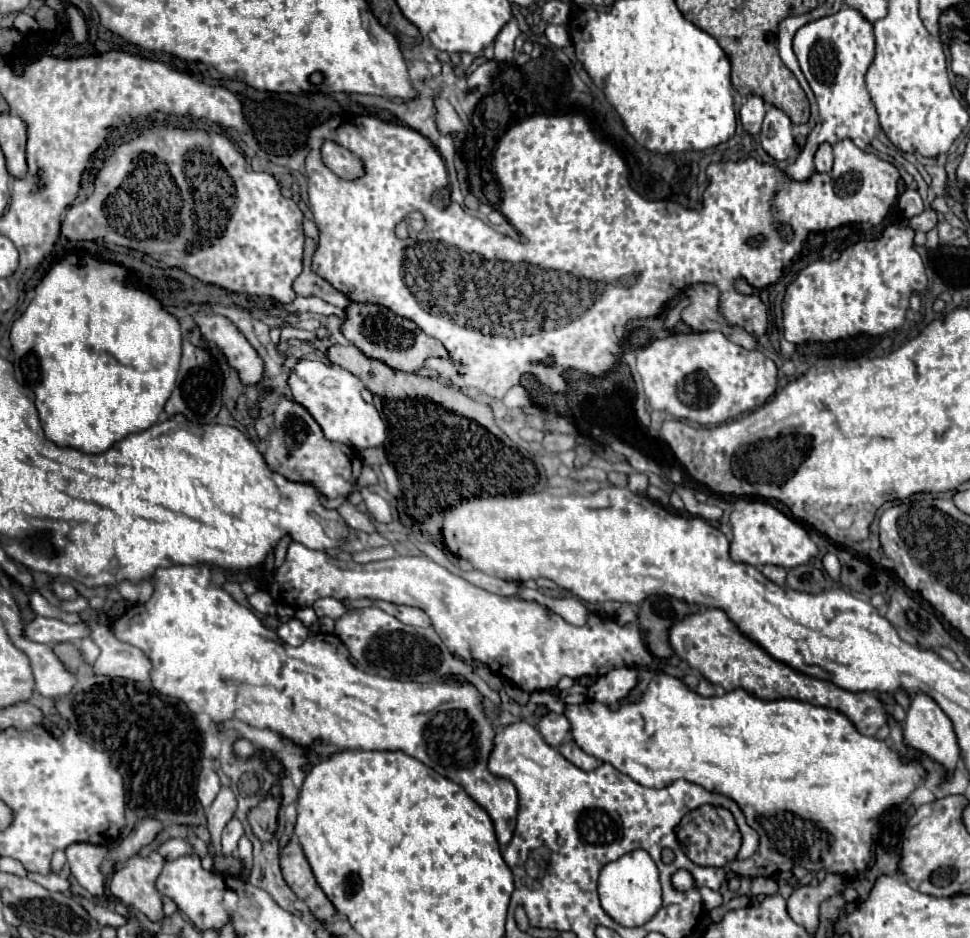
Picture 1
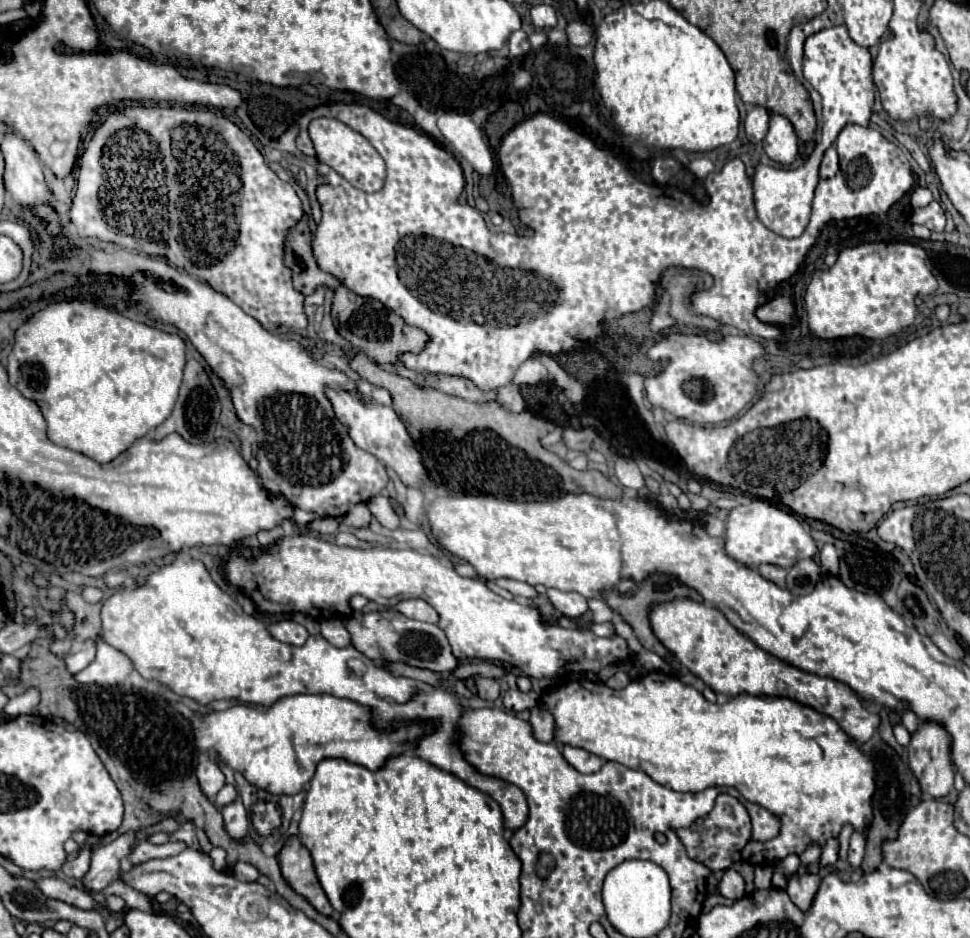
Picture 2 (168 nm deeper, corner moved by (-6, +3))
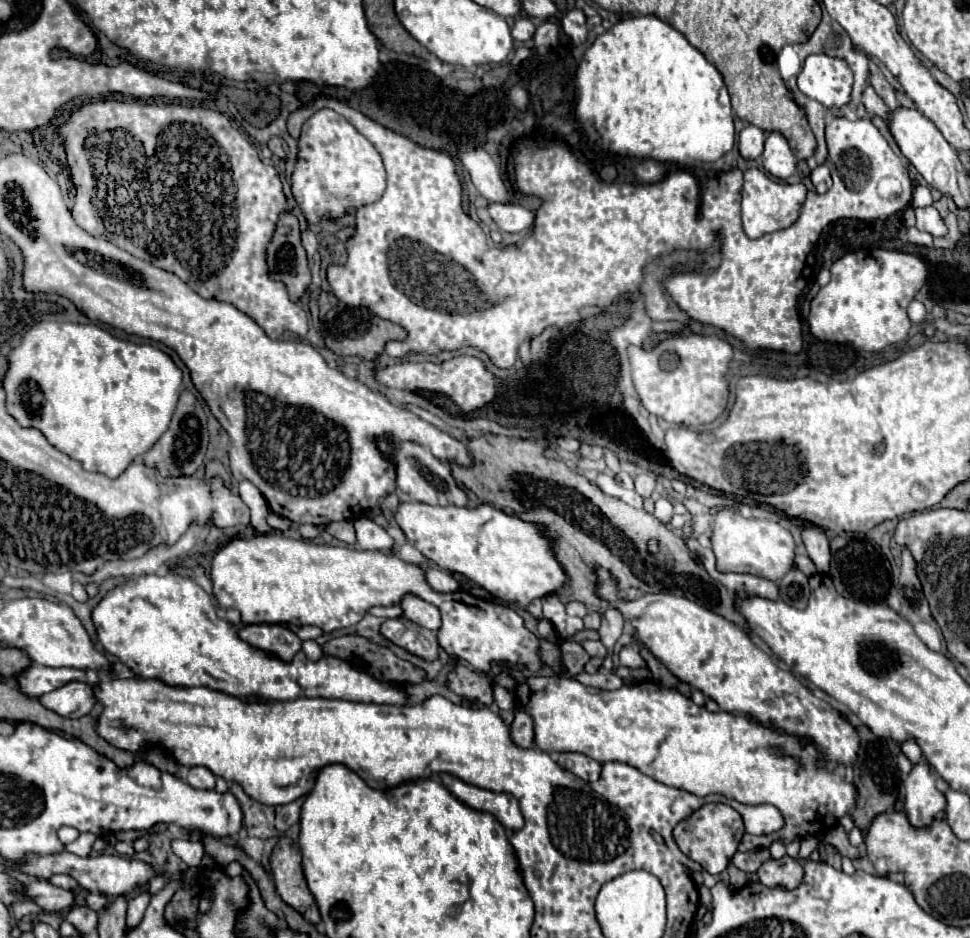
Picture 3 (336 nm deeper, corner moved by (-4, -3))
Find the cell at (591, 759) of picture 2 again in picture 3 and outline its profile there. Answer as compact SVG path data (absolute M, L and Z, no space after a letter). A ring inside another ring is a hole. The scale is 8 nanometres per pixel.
M567 752L567 754L559 754L559 766L563 766L565 770L573 772L575 776L593 782L599 778L601 772L601 764L595 762L593 758L585 756L585 754L575 754L575 752Z

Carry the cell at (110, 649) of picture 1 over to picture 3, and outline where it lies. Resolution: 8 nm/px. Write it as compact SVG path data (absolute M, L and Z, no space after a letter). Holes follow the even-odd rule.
M69 682L49 694L43 694L39 700L45 708L65 718L81 718L89 714L97 704L93 696L93 686L85 682Z

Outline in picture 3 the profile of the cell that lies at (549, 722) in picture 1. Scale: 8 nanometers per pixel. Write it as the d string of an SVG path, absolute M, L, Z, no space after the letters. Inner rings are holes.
M517 712L515 714L515 720L511 724L511 738L521 748L533 748L535 746L533 720L527 712Z

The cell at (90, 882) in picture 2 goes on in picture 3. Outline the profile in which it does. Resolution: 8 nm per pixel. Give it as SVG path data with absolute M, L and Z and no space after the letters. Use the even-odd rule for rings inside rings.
M29 882L25 884L25 894L47 912L67 910L77 904L75 890L63 890L59 886L53 886L51 882Z

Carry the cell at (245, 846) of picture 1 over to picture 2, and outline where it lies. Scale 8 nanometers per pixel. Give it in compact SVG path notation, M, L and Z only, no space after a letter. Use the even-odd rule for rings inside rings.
M237 862L235 868L233 868L233 876L241 882L255 882L259 878L259 870L245 864L245 862Z

